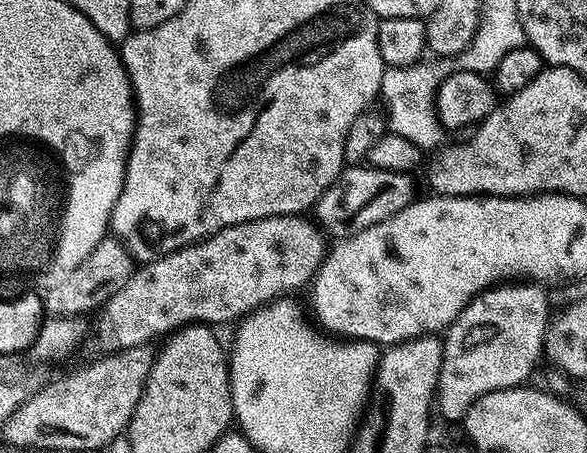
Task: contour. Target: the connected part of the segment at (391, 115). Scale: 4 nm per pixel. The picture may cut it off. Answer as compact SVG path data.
M439 59L432 60L432 65L416 63L384 68L381 79L381 101L387 104L385 116L390 132L409 139L419 150L435 151L444 144L445 130L435 112L435 94L443 78L449 73L448 67Z

